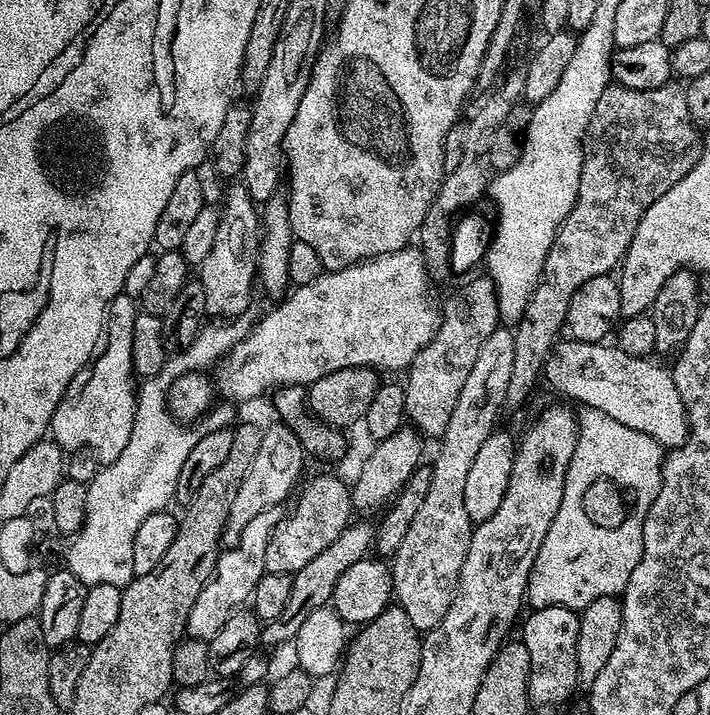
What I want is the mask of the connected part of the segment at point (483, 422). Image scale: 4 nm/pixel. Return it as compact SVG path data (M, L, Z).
M498 326L490 338L482 342L482 350L478 350L478 358L474 358L474 366L470 374L466 374L466 383L462 386L462 394L458 394L454 414L450 414L444 435L439 437L440 449L436 452L436 461L430 464L430 490L418 514L414 514L414 522L410 522L406 538L402 538L402 546L398 546L395 556L391 557L395 603L406 610L406 618L414 622L416 631L421 634L434 630L434 626L446 618L450 602L454 602L462 562L466 562L466 550L470 550L474 527L472 519L466 514L466 474L470 474L470 466L482 442L497 431L496 419L506 408L513 366L513 329Z

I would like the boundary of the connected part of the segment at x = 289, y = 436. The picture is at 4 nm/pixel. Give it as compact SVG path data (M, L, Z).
M281 422L273 423L269 428L263 429L258 455L254 457L250 470L246 470L246 478L242 478L242 486L238 486L238 495L230 506L230 514L222 537L225 545L236 544L242 530L246 530L246 522L250 522L257 514L262 514L266 510L280 508L283 500L288 495L291 497L294 489L301 483L300 475L304 472L304 460L306 461L304 448L299 444L291 428Z

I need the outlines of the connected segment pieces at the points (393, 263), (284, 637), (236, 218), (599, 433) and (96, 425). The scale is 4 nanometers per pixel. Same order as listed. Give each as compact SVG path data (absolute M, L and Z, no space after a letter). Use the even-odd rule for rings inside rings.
M409 246L407 248L399 248L396 252L390 254L382 254L376 256L373 260L363 260L361 264L351 264L342 270L327 270L321 272L318 278L314 278L314 282L306 282L305 284L295 285L279 301L280 304L273 312L268 312L260 320L260 325L253 327L248 335L241 338L233 348L228 351L227 356L220 361L216 372L216 388L221 392L223 399L228 402L237 402L236 400L252 400L255 396L260 396L264 391L267 393L269 389L275 390L280 385L287 384L303 384L305 386L314 383L318 378L322 378L326 374L334 374L334 370L342 370L350 366L366 366L367 368L375 368L377 370L385 370L384 368L400 368L407 369L412 359L418 354L418 350L422 350L432 339L440 325L441 305L436 304L436 300L432 297L432 292L428 289L430 277L427 266L424 265L423 254L419 247Z
M357 519L349 523L347 528L322 550L322 554L310 558L302 570L298 570L292 576L292 585L290 586L290 598L286 598L286 606L278 613L278 618L267 621L260 629L260 643L266 649L276 648L279 644L295 641L298 630L302 630L302 622L306 622L309 614L314 614L314 610L325 607L331 601L334 594L334 585L338 578L349 566L354 566L354 562L365 559L374 548L374 528L368 525L366 521Z
M243 183L227 185L228 193L220 208L218 234L214 234L214 247L198 265L198 283L204 293L204 312L212 318L240 318L245 315L252 300L252 284L257 283L256 262L260 259L262 216L250 198Z
M584 408L579 413L578 423L580 433L574 446L574 458L570 458L570 466L564 479L562 506L558 506L558 514L554 514L550 530L546 530L542 550L538 550L538 558L534 558L534 566L528 575L526 600L529 605L532 603L533 609L566 606L583 610L590 606L590 602L594 602L594 598L619 597L623 594L626 582L630 582L630 574L634 574L634 566L638 566L642 554L644 526L641 518L647 516L662 482L662 466L666 452L657 440L630 426L622 426L622 422L614 422L614 418L593 408ZM600 479L613 480L622 491L628 492L629 498L632 499L632 512L637 517L626 517L616 528L615 506L600 504Z
M121 294L112 299L98 355L79 381L80 388L78 384L65 392L54 410L51 439L68 454L85 448L92 452L100 466L114 462L114 458L118 458L118 454L126 450L126 442L130 442L130 430L134 430L138 377L132 371L132 347L137 311L138 304L133 297Z

